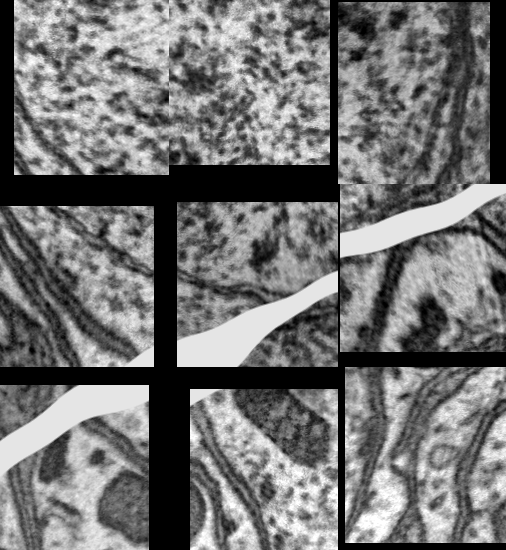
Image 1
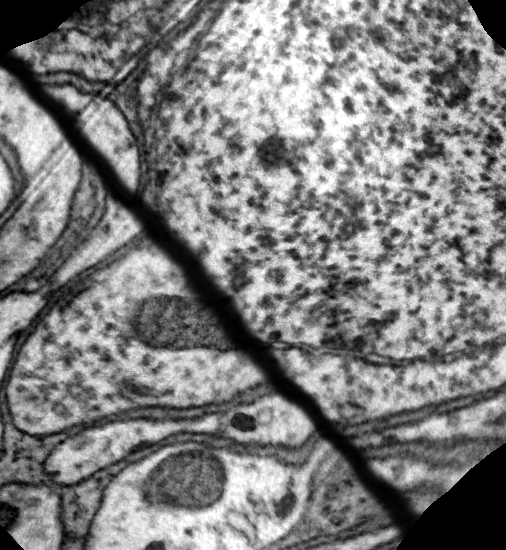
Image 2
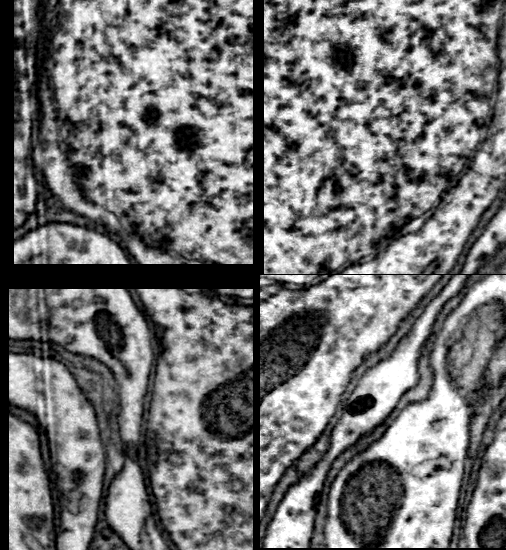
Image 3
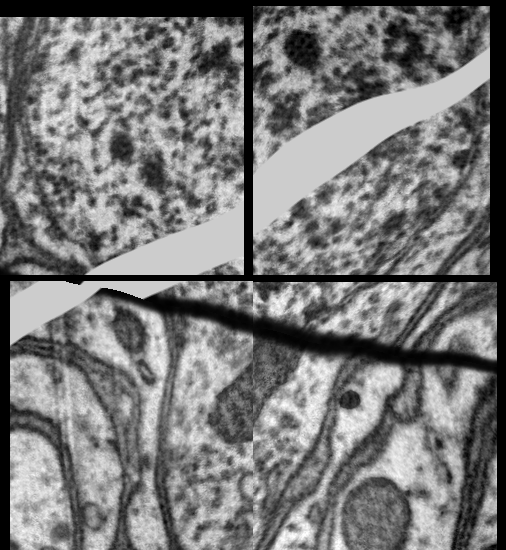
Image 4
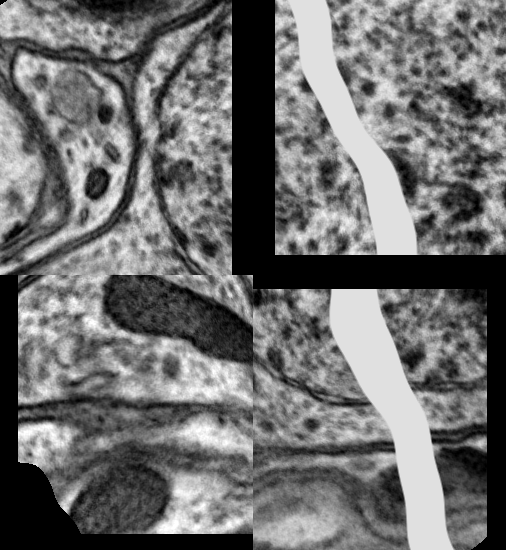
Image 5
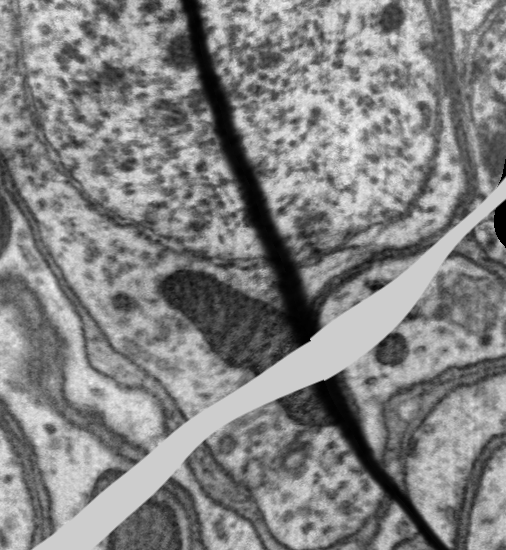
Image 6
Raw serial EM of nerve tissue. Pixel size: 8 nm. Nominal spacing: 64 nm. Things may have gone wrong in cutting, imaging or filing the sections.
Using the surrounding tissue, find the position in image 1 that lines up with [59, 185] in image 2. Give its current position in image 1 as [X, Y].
[478, 392]

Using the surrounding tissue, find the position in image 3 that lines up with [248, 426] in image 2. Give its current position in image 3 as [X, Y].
[364, 403]

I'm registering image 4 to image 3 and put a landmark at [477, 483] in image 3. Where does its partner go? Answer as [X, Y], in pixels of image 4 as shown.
[475, 507]

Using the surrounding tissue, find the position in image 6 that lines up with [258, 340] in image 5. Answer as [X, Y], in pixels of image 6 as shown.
[217, 239]

